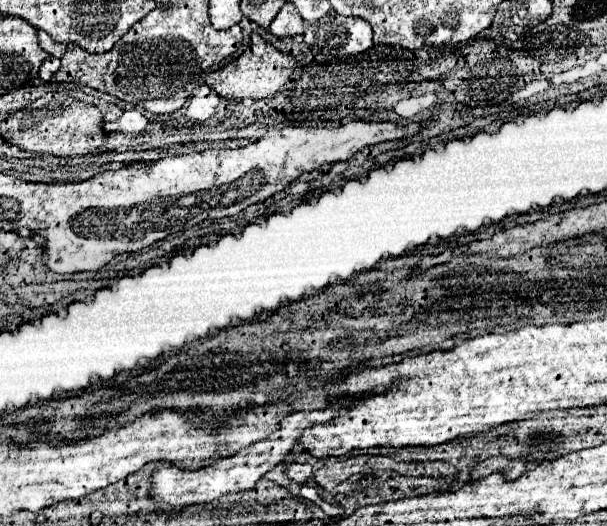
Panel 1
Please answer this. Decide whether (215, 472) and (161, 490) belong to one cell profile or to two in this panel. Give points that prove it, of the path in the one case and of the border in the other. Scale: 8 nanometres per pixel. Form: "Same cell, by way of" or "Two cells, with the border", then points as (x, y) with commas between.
Same cell, by way of (193, 483)

